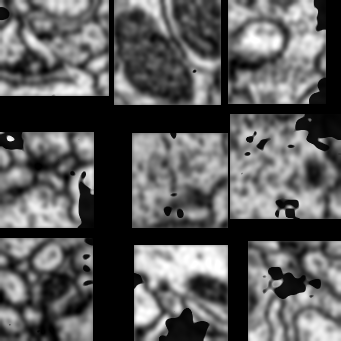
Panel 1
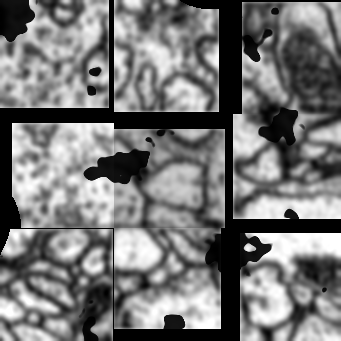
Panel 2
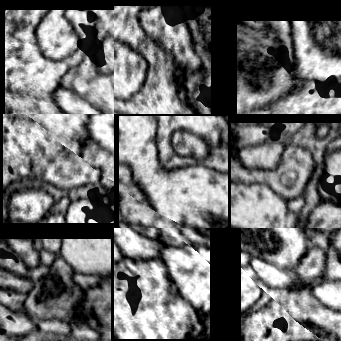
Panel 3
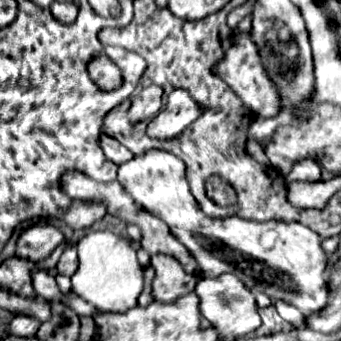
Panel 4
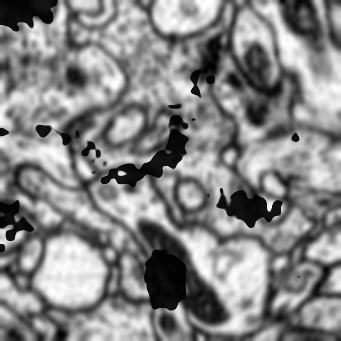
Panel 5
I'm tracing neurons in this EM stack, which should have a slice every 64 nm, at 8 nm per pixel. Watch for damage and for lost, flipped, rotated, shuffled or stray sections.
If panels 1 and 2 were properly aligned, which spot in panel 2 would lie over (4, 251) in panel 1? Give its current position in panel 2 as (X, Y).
(52, 260)

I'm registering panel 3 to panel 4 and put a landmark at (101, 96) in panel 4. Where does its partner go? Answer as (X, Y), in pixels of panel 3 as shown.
(56, 56)

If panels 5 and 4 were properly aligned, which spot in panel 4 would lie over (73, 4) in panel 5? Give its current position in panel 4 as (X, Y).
(95, 9)

